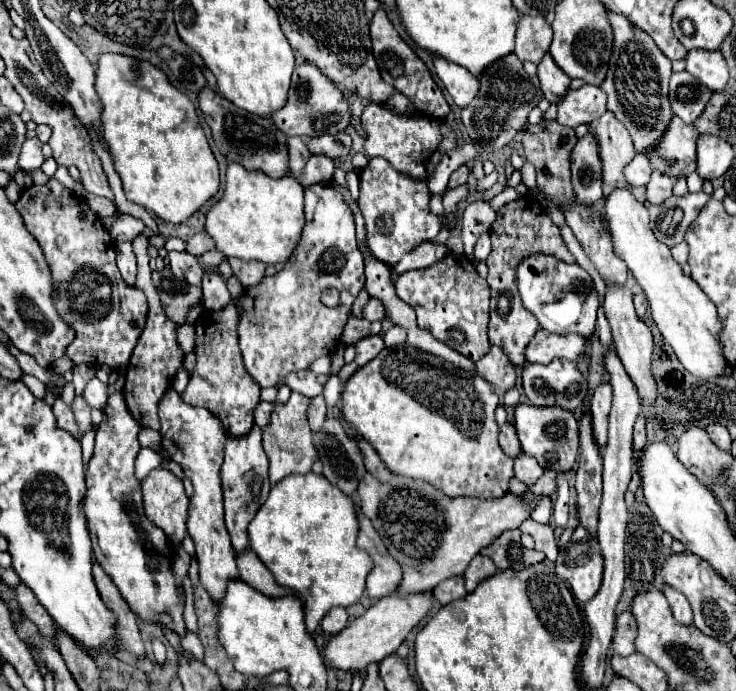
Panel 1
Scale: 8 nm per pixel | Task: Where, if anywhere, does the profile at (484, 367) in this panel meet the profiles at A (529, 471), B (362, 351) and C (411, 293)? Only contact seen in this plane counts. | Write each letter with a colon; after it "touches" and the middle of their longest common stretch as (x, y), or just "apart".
A: apart
B: apart
C: touches (483, 356)

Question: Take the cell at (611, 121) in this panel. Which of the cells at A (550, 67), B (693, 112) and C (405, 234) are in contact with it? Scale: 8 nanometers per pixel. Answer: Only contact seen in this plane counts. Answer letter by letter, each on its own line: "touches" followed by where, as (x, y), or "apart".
A: apart
B: apart
C: apart

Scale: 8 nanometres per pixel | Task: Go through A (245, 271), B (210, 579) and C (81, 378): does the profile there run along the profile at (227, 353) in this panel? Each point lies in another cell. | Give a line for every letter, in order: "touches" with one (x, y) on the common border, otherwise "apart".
A: apart
B: touches (205, 409)
C: apart

